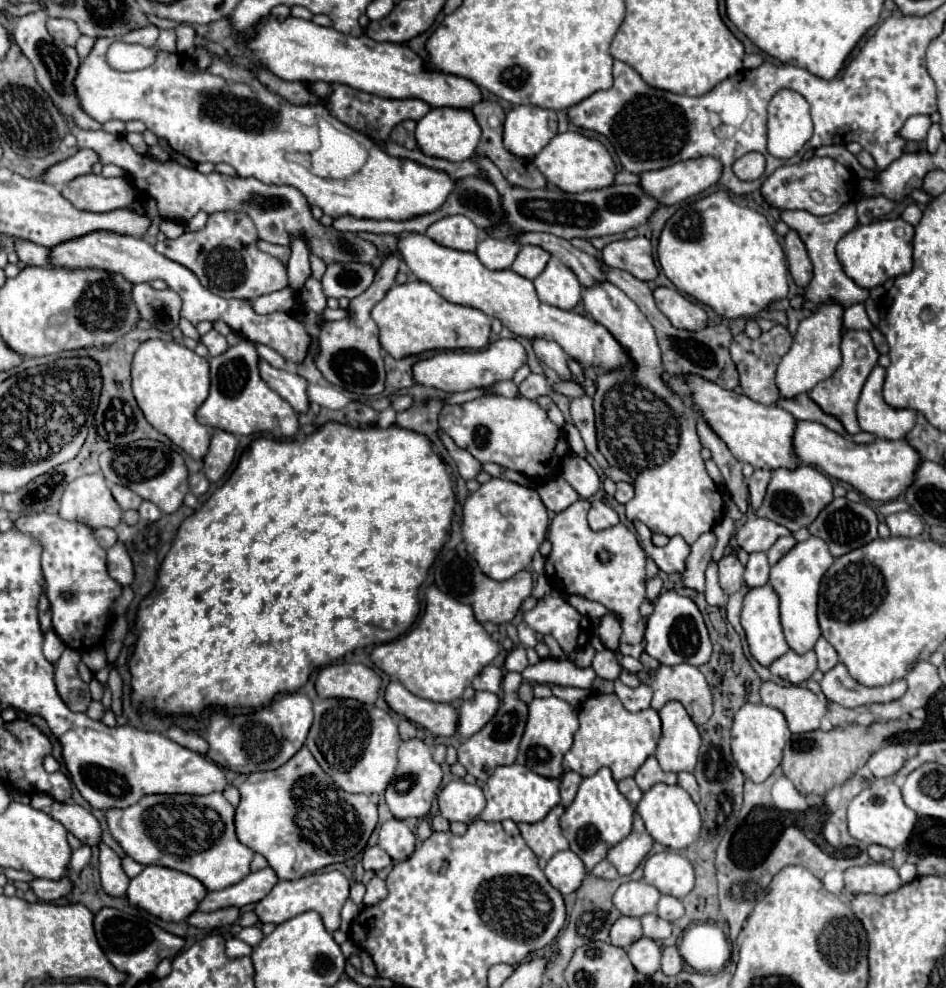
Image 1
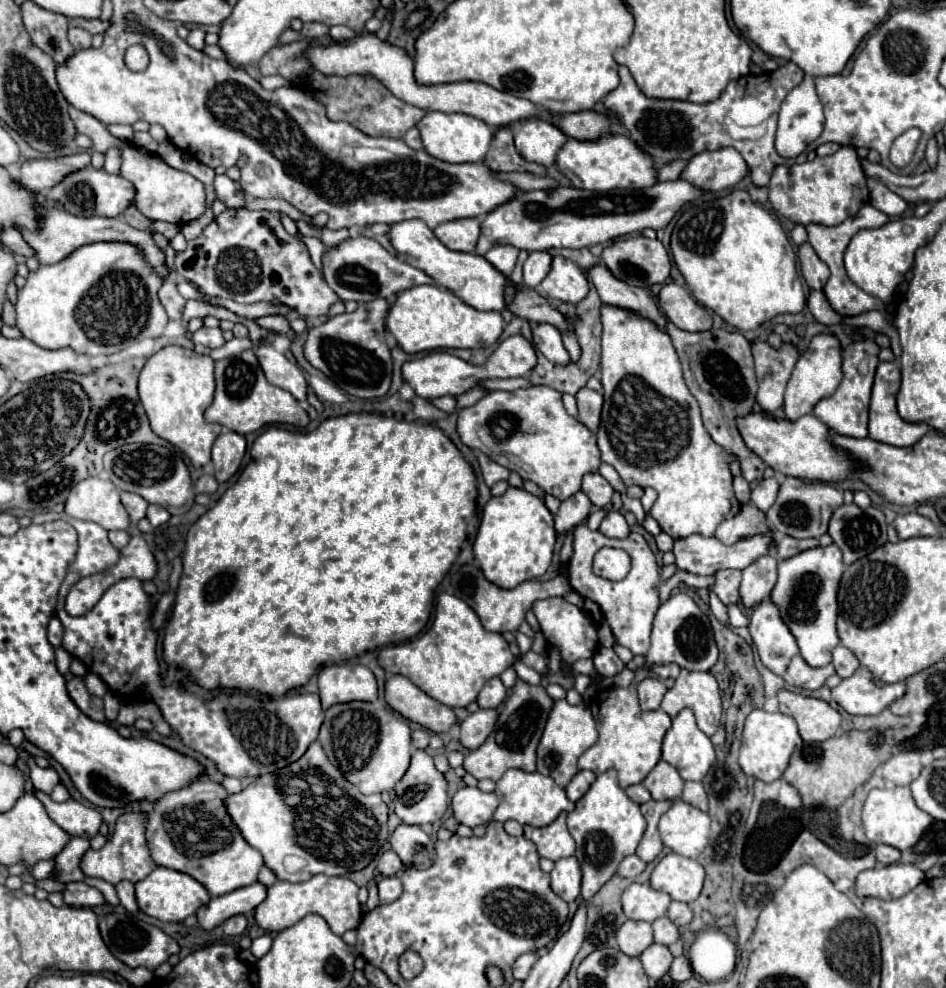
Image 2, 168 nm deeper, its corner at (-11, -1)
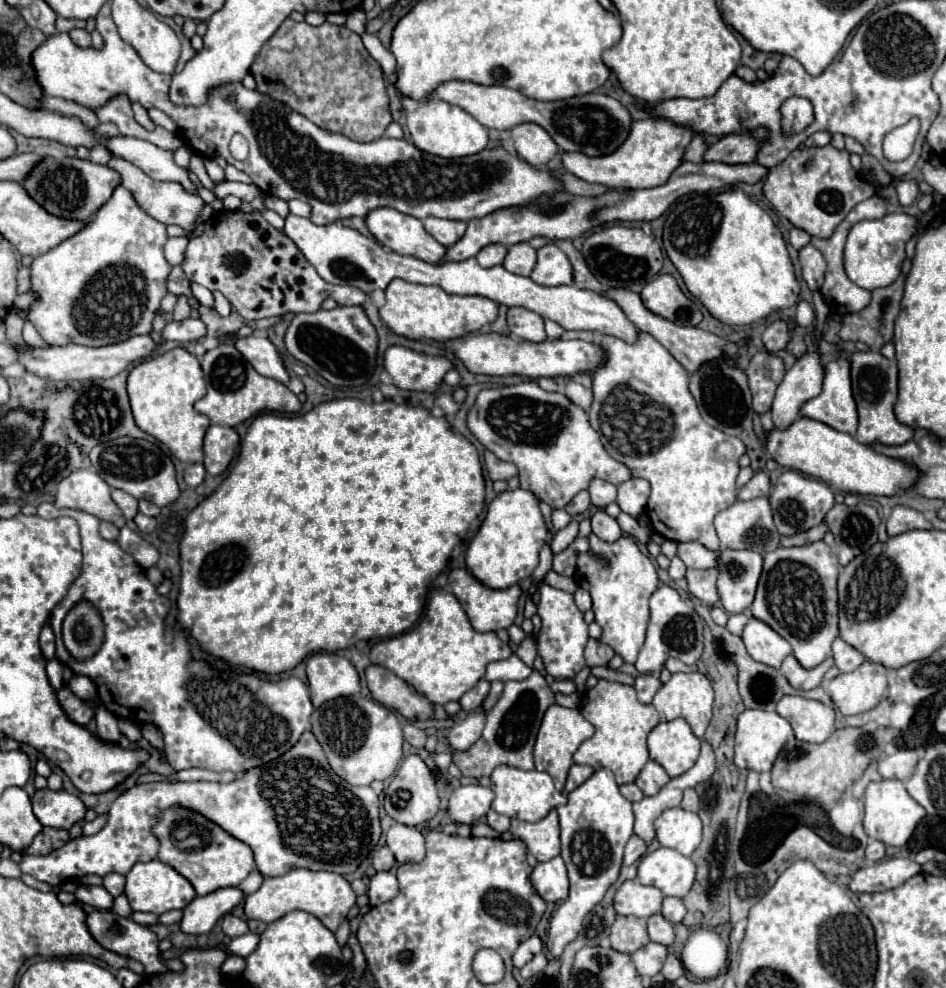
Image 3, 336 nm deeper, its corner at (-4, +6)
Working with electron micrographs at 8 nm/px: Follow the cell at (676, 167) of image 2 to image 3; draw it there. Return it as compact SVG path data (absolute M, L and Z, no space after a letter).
M694 135L694 139L690 141L690 145L684 151L684 159L686 161L692 161L692 163L700 163L704 151L706 151L706 145L704 145L702 135Z

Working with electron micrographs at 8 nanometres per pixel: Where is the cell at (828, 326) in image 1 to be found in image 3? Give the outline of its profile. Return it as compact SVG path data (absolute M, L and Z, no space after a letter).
M808 351L798 357L776 389L772 403L774 427L786 429L790 423L794 423L794 419L800 415L800 407L812 397L820 395L822 379L824 367L820 361L820 351Z

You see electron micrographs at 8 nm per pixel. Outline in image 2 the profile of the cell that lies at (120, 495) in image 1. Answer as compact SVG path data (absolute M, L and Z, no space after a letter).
M121 492L121 504L125 506L127 514L131 516L131 522L139 522L141 518L145 518L145 512L147 512L147 502L139 496L139 494L133 494L133 492Z

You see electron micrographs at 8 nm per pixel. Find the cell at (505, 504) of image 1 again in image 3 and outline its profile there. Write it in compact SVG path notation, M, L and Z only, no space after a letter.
M520 487L514 491L506 489L488 505L486 517L468 545L465 554L466 568L470 569L476 579L482 579L486 587L506 589L534 573L538 565L538 553L546 539L548 529L540 513L536 495Z

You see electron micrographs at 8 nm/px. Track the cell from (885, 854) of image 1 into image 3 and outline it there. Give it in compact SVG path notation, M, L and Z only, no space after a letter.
M872 841L868 847L866 847L866 859L870 863L874 861L880 861L886 857L886 845L882 841Z

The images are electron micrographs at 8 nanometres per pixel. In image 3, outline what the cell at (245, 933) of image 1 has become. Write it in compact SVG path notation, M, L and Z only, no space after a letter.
M246 933L246 935L234 937L228 945L228 951L234 955L240 955L240 957L248 957L256 949L258 941L260 941L260 937L256 933Z

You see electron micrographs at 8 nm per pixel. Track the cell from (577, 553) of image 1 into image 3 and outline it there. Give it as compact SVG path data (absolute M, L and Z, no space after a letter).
M590 533L588 541L590 551L576 557L574 581L584 587L592 597L592 611L596 615L596 623L604 631L602 641L608 643L626 663L634 663L644 643L646 625L650 619L648 599L658 587L656 569L648 555L644 555L638 549L638 543L628 535L606 543Z

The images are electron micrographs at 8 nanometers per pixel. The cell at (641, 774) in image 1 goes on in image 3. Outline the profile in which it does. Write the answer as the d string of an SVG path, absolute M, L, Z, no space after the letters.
M648 761L644 765L644 769L640 771L636 785L644 791L644 795L656 795L668 781L670 781L670 777L664 771L664 767L658 765L656 761Z

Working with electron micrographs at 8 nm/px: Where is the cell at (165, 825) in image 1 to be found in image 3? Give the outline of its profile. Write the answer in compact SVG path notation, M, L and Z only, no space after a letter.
M174 805L170 809L164 809L160 819L152 827L152 833L160 841L158 859L174 867L178 873L182 873L192 883L198 895L208 895L210 891L216 891L220 887L236 887L256 867L254 853L246 843L238 841L236 837L226 833L220 825L188 807Z

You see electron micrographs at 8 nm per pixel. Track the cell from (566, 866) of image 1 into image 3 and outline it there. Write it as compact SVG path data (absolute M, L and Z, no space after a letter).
M558 855L546 863L538 863L532 873L532 885L544 901L562 901L568 897L568 873L564 859Z

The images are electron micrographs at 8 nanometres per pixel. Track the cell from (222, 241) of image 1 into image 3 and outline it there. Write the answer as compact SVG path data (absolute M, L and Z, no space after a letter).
M244 211L214 213L206 221L204 235L190 237L182 261L182 271L192 283L204 285L210 291L220 291L232 303L232 307L248 321L274 315L280 317L284 313L314 313L322 307L324 299L328 297L332 297L338 305L362 305L366 299L366 295L356 287L338 287L326 283L314 271L314 265L296 247L296 243L286 235L282 235L280 231L276 231L260 213L244 213Z

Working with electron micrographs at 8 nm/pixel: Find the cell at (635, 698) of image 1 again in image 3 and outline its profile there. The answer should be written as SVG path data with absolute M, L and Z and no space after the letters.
M638 675L636 679L634 679L634 687L636 687L636 691L638 691L638 699L642 701L642 703L650 703L652 701L652 697L654 697L654 693L660 689L660 681L658 681L658 677L654 677L654 675Z

